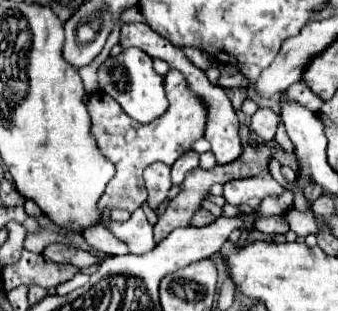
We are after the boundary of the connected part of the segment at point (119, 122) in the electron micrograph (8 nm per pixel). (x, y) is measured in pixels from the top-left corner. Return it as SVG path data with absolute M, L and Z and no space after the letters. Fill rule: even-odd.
M170 70L164 76L164 90L166 90L166 98L168 98L170 106L158 120L154 120L150 124L140 124L140 122L132 120L130 116L126 116L122 112L120 104L116 104L116 100L112 100L112 96L108 96L100 90L90 94L90 100L88 100L90 118L92 118L90 134L96 140L100 152L116 166L114 178L108 182L102 198L98 200L100 212L104 212L104 210L134 212L136 208L140 208L140 204L146 200L146 188L144 188L144 180L142 180L144 168L150 166L152 162L164 162L164 164L172 166L180 156L184 156L186 152L192 150L192 144L198 138L202 138L204 122L206 122L206 108L198 96L188 92L188 88L184 84L184 76L176 70Z

